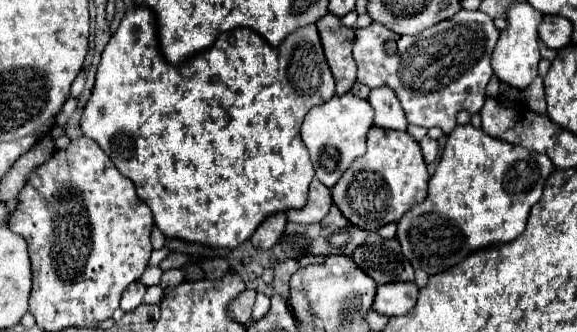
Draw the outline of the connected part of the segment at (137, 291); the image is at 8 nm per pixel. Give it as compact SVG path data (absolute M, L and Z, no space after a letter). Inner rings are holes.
M133 282L129 284L129 288L125 288L123 296L121 296L121 310L123 312L131 312L133 308L137 308L143 302L145 296L145 286L141 282Z

